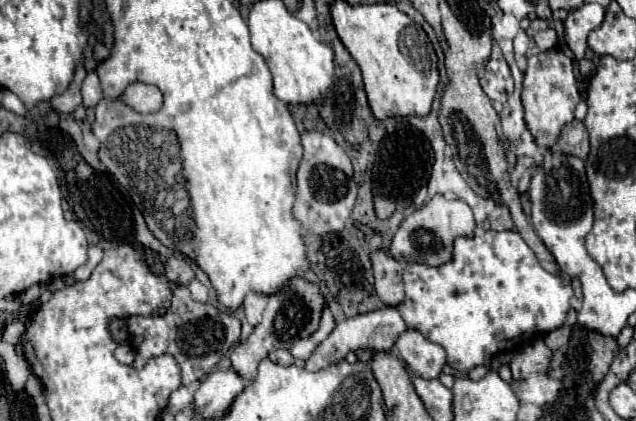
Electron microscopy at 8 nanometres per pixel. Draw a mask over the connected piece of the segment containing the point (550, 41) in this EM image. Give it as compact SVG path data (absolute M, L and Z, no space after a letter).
M555 29L537 31L537 33L533 35L533 41L535 41L535 45L537 45L541 51L551 49L551 47L557 43L557 33L555 33Z

